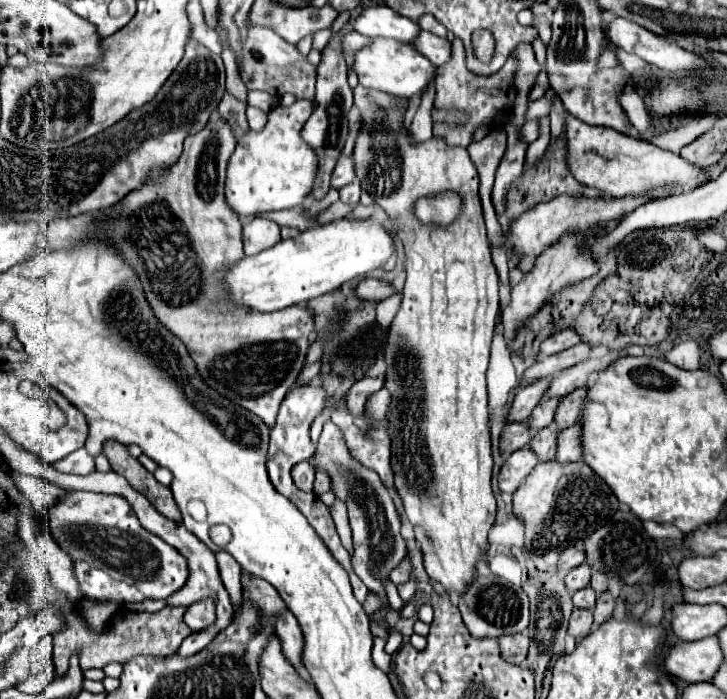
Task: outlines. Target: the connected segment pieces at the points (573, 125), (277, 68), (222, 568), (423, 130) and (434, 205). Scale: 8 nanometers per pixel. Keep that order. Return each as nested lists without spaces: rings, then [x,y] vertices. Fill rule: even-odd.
[[[566,115],[566,167],[582,185],[592,189],[604,191],[612,197],[626,197],[626,195],[644,195],[652,189],[662,189],[672,185],[672,195],[690,191],[704,181],[702,171],[684,161],[680,155],[660,149],[644,139],[628,137],[608,127],[592,127],[586,125],[572,115]]]
[[[248,21],[248,39],[242,45],[240,53],[240,79],[252,89],[268,91],[274,97],[282,97],[284,93],[294,93],[298,99],[314,99],[316,91],[316,67],[308,63],[306,57],[298,53],[298,49],[278,37],[272,29],[252,25]]]
[[[218,551],[216,553],[216,561],[218,561],[218,571],[222,577],[222,583],[226,585],[226,591],[230,593],[230,601],[234,607],[238,607],[238,597],[242,595],[242,585],[240,585],[240,571],[242,567],[238,565],[238,561],[226,553],[226,551]]]
[[[434,81],[422,91],[422,103],[412,119],[410,133],[416,141],[426,141],[432,137],[432,101],[434,101]]]
[[[442,193],[434,199],[420,199],[416,205],[416,217],[422,223],[436,223],[436,225],[450,225],[454,217],[458,217],[460,197],[456,193]]]

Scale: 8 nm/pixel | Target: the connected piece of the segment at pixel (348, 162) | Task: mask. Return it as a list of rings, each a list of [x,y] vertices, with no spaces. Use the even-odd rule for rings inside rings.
[[[340,157],[334,171],[332,171],[332,179],[330,179],[330,187],[332,189],[342,189],[344,185],[352,183],[356,177],[354,173],[354,163],[350,157]]]

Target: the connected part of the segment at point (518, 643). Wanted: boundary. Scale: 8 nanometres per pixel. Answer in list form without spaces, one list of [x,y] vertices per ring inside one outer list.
[[[526,633],[500,637],[500,639],[498,639],[498,643],[500,643],[502,655],[506,657],[506,661],[516,663],[516,665],[520,665],[522,661],[526,661],[528,645],[530,645],[530,639],[528,639],[528,635],[526,635]]]

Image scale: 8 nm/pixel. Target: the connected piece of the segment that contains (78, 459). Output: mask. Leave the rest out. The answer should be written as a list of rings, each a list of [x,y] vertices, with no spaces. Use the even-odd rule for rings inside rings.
[[[80,447],[78,451],[64,457],[62,461],[56,461],[54,469],[60,473],[70,473],[70,469],[78,469],[78,475],[86,475],[90,473],[90,469],[94,469],[94,459],[84,447]]]

